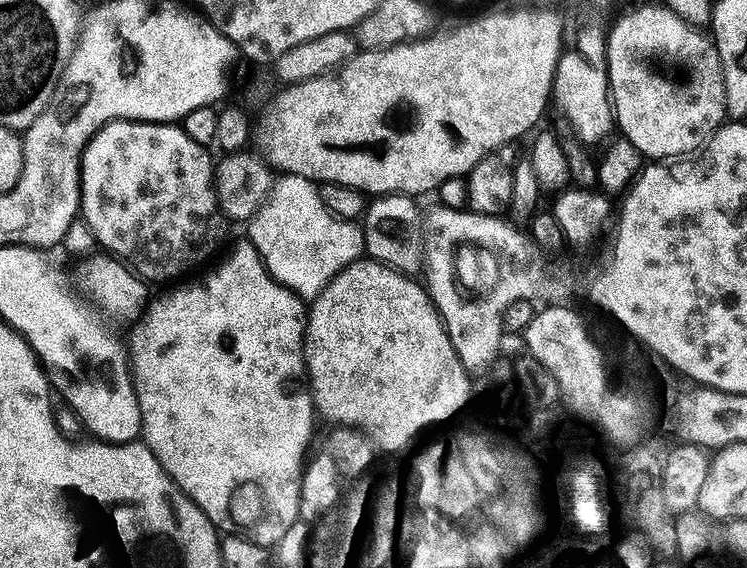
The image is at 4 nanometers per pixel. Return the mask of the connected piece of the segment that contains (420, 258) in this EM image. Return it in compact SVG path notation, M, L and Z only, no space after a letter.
M378 196L365 207L362 217L365 253L379 264L385 264L411 278L424 266L422 208L420 212L416 203L410 196Z

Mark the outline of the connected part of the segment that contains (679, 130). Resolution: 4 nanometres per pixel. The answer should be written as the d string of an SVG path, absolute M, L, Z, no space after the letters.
M644 4L626 13L607 33L608 88L612 91L615 127L624 131L621 132L623 139L629 140L649 161L672 162L699 153L717 128L725 123L724 83L718 50L711 39L704 37L703 40L700 37L703 35L678 18L678 14L656 4Z

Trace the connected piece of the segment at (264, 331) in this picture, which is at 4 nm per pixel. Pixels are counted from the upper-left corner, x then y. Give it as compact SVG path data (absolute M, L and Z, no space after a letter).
M247 238L241 240L241 244L234 245L233 248L229 250L228 257L226 257L225 260L213 270L213 272L205 274L204 281L196 280L193 284L181 283L179 286L172 286L167 290L164 290L169 290L169 292L162 293L157 300L155 297L155 299L153 299L151 303L145 307L144 311L140 313L135 323L131 325L130 331L132 331L132 337L129 338L128 344L126 340L126 355L130 365L130 371L132 373L132 385L136 391L138 406L140 407L142 443L145 444L150 451L152 451L154 458L158 458L158 462L162 466L162 470L168 476L168 479L172 481L173 485L175 485L175 487L179 489L183 495L187 496L189 500L193 500L193 502L195 502L195 504L203 510L209 522L211 522L212 525L214 525L214 527L216 527L216 529L221 533L230 536L241 536L250 542L261 544L261 546L266 549L271 549L278 542L278 538L282 538L282 534L286 534L286 530L290 530L290 526L294 526L298 522L300 514L300 477L304 474L306 457L309 455L308 443L312 440L312 416L314 417L314 405L312 402L312 394L308 387L306 369L304 366L304 326L306 323L306 304L299 296L293 295L291 291L284 289L279 283L272 280L269 273L265 271L264 263L257 254L256 248L253 247L251 240Z

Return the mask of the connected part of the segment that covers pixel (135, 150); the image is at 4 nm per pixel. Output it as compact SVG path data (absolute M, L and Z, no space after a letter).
M111 120L109 124L106 126L102 126L92 135L92 140L90 143L84 147L84 153L80 155L80 209L79 215L82 217L86 226L92 231L92 236L95 240L97 245L102 246L104 248L103 251L107 253L107 255L116 257L117 260L123 262L128 266L129 269L135 275L139 276L141 280L145 282L151 282L153 280L156 284L164 284L167 285L169 282L176 282L179 281L181 278L179 276L184 276L187 272L192 272L195 270L199 264L204 264L207 262L208 259L211 258L212 255L215 254L216 251L220 248L220 243L224 240L224 227L226 227L226 221L223 214L220 212L220 208L216 203L216 194L213 190L213 171L214 171L214 157L212 158L211 154L208 153L209 149L205 147L205 145L199 144L198 142L194 142L194 138L190 138L184 132L183 127L179 123L173 122L171 124L151 124L150 122L146 122L145 120Z

